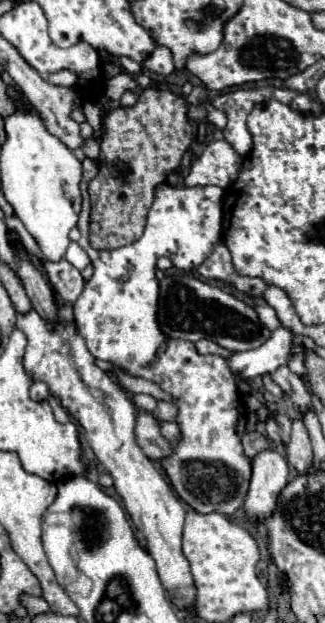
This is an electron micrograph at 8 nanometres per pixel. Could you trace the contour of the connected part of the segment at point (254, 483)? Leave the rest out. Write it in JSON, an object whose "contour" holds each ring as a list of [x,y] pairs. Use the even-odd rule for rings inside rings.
{"contour":[[[268,448],[254,456],[252,478],[244,500],[244,510],[250,518],[262,520],[274,512],[278,492],[288,484],[288,462],[276,450]]]}

